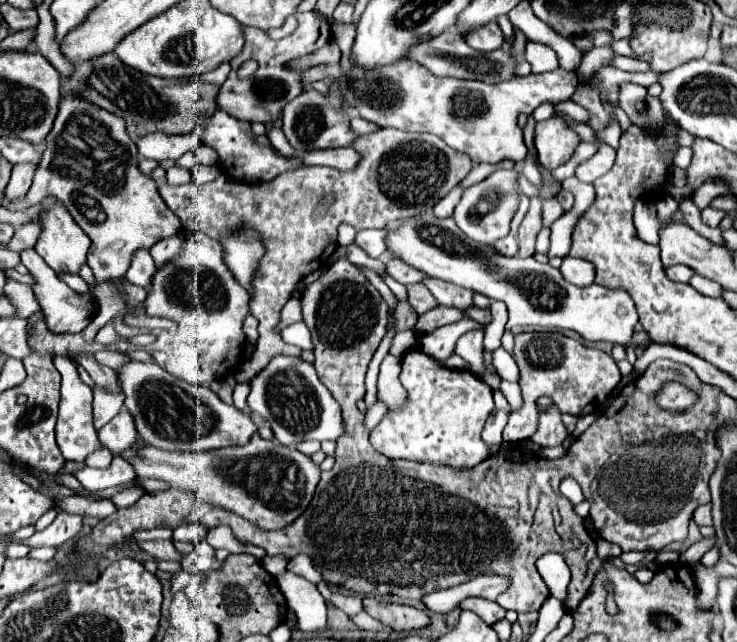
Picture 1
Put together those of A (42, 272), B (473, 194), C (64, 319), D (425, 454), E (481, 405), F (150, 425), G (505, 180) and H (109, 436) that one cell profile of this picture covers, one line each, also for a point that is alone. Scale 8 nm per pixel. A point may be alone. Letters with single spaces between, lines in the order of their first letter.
A C
B G
D E
F
H

